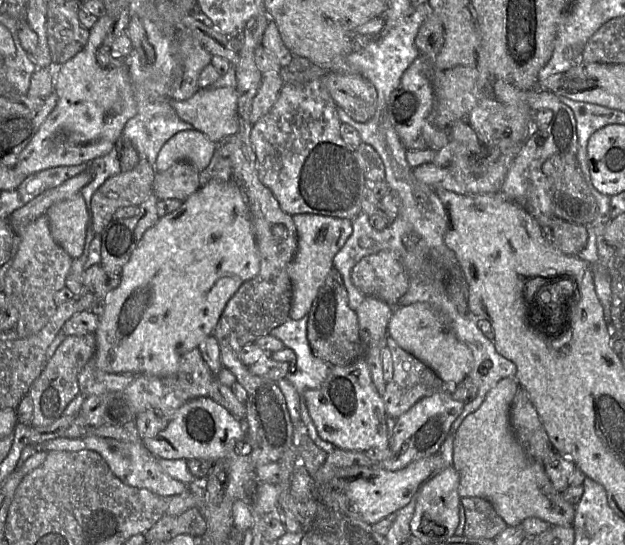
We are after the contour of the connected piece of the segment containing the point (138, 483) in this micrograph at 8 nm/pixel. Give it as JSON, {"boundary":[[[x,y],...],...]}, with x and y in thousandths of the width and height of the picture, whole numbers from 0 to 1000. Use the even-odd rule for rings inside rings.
{"boundary":[[[142,800],[133,804],[110,806],[91,804],[56,817],[61,828],[74,831],[91,828],[125,829],[131,826],[158,831],[170,846],[181,870],[200,888],[235,897],[258,910],[280,910],[299,899],[299,890],[314,881],[299,857],[294,842],[259,842],[250,840],[232,822],[227,807],[192,811],[181,804],[163,804],[158,800]]]}

